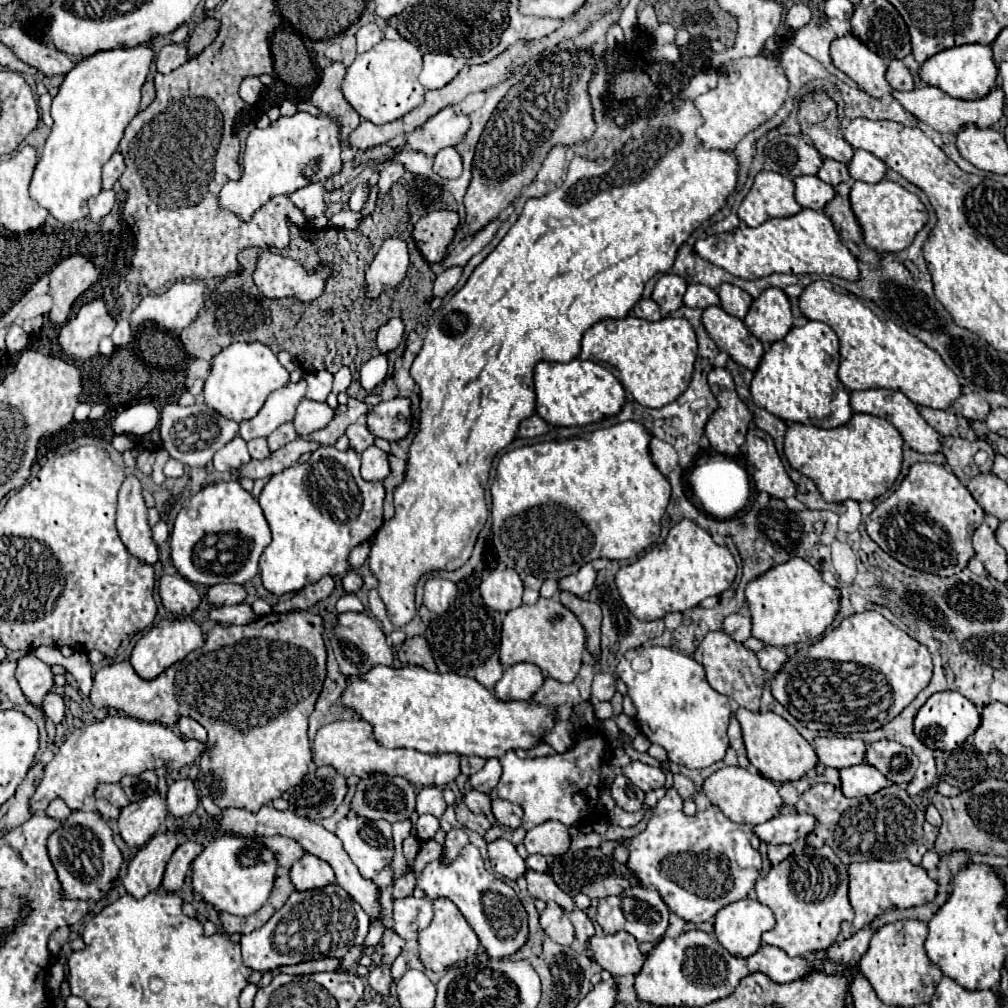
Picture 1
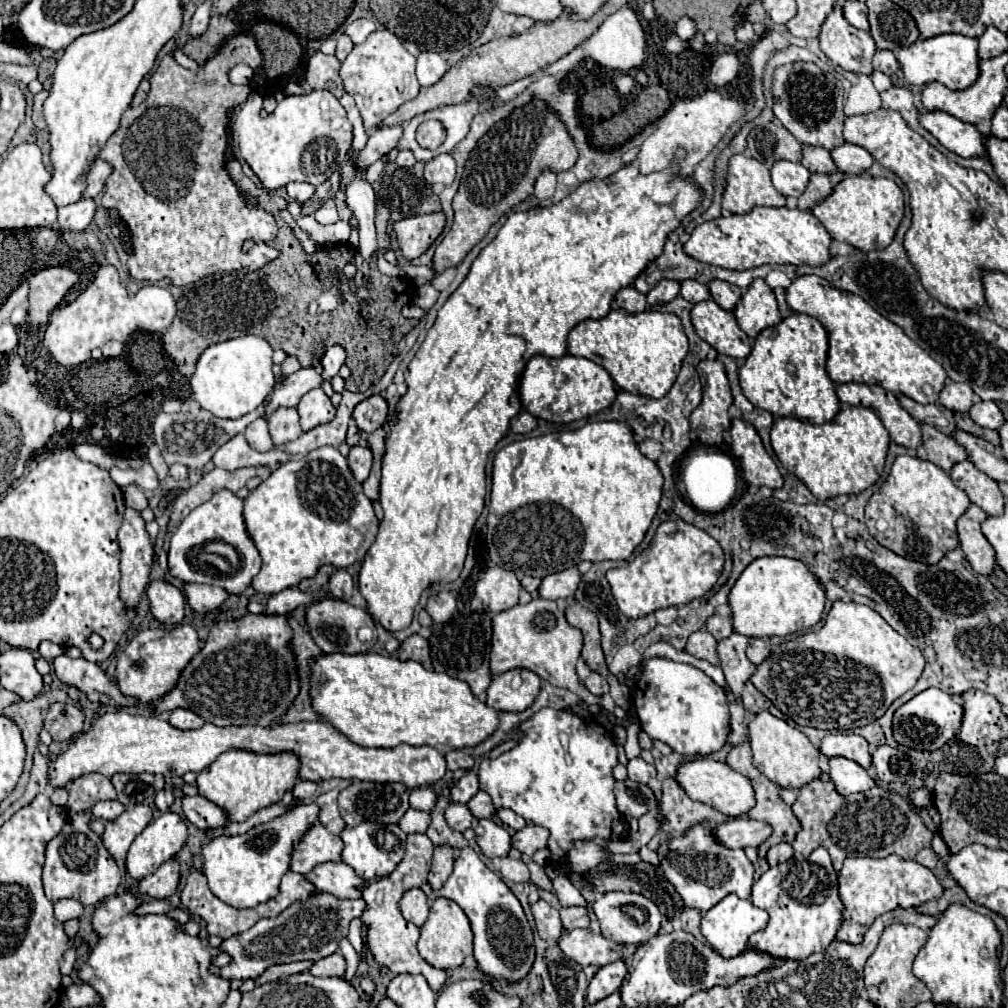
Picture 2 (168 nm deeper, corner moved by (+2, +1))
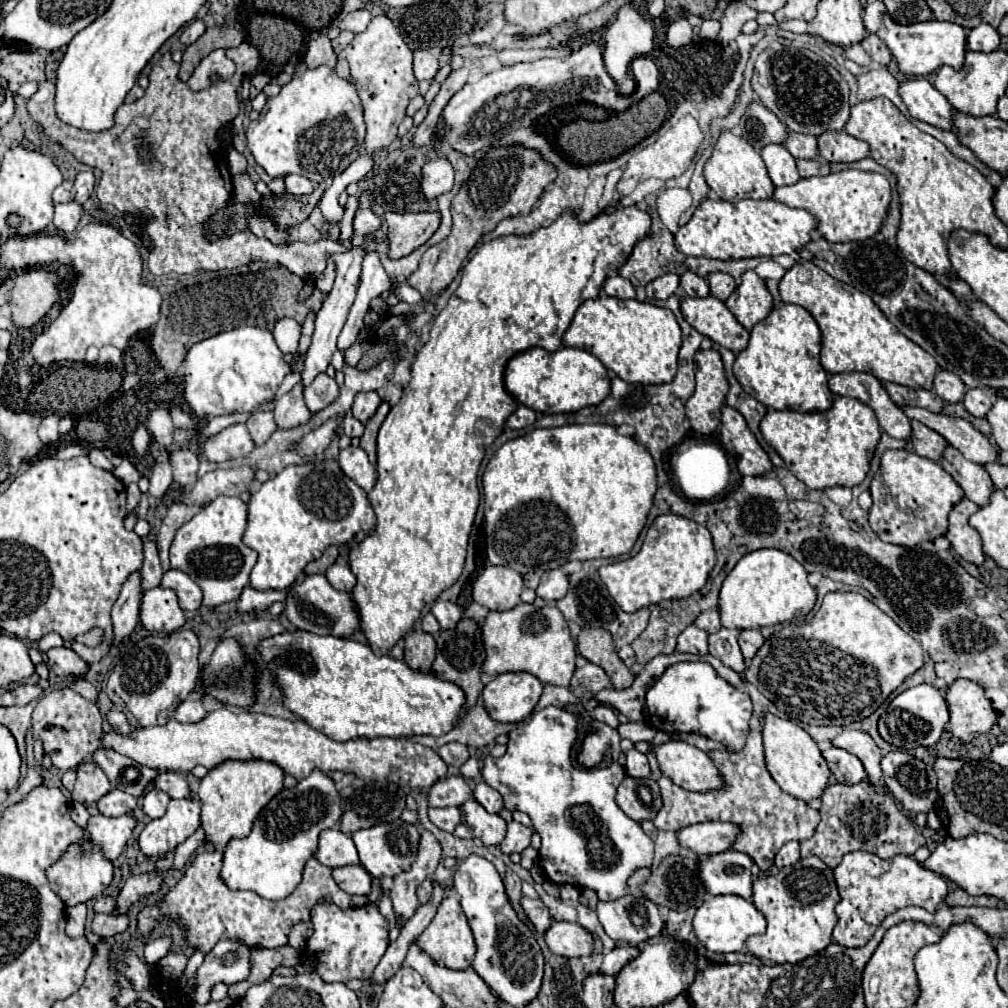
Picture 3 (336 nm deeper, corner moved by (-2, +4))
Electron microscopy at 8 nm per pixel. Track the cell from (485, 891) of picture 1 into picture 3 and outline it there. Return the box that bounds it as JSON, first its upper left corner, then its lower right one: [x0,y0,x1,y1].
[452,855,544,1007]

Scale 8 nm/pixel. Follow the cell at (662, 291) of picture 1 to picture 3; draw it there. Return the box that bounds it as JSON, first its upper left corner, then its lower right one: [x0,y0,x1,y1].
[646,273,680,299]

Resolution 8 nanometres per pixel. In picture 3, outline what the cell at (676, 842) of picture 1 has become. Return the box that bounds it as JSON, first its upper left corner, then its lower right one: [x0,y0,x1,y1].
[698,851,752,899]

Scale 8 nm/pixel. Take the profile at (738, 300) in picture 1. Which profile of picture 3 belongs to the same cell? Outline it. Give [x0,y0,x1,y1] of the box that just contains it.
[708,273,738,301]

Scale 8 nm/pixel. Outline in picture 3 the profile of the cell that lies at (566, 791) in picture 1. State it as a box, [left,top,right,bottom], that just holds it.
[482,707,654,901]

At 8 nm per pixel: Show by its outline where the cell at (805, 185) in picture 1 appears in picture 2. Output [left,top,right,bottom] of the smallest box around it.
[770,162,810,198]

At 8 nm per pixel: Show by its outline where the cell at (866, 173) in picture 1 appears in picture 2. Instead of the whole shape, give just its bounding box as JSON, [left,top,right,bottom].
[830,142,874,176]

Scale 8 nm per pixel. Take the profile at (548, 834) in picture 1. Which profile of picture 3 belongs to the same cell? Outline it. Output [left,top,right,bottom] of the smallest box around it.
[498,821,532,855]

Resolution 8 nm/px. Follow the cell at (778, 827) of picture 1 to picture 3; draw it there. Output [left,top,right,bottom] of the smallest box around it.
[678,821,740,855]

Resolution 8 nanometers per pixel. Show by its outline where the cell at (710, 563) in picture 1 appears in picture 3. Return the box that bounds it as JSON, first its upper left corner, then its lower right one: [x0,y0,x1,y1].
[600,513,716,613]

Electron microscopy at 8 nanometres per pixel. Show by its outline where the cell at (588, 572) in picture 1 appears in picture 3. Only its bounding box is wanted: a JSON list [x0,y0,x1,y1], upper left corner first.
[536,569,570,601]

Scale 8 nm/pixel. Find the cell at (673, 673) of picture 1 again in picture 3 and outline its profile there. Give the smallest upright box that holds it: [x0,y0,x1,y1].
[646,663,752,751]

